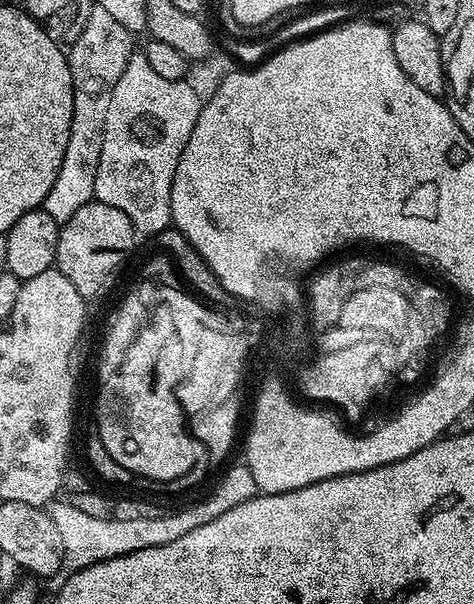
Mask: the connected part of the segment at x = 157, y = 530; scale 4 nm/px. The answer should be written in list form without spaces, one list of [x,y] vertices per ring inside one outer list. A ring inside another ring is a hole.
[[[237,462],[221,478],[220,485],[205,500],[200,500],[197,504],[182,509],[181,512],[169,511],[168,515],[160,518],[107,520],[94,518],[94,514],[82,514],[82,510],[74,510],[70,502],[53,503],[50,513],[58,528],[58,534],[61,535],[63,571],[71,574],[103,560],[130,554],[134,550],[146,550],[146,546],[166,546],[166,542],[174,542],[174,538],[182,538],[182,534],[190,534],[190,530],[198,530],[198,526],[206,526],[206,522],[214,522],[218,514],[226,514],[226,510],[234,510],[234,506],[242,506],[242,502],[254,498],[257,494],[254,474],[250,474],[247,464]]]

